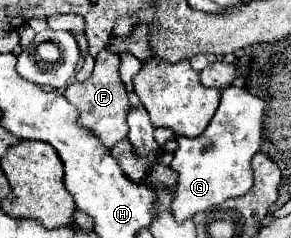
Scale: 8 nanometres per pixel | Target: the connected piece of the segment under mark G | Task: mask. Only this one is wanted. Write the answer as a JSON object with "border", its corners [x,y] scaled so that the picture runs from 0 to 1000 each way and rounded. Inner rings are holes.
{"border":[[[784,361],[756,395],[756,445],[715,538],[674,571],[612,571],[612,630],[584,706],[612,731],[591,798],[591,899],[605,933],[639,933],[667,899],[735,874],[784,832],[838,824],[866,790],[859,672],[900,605],[900,479],[907,429],[838,370]]]}

